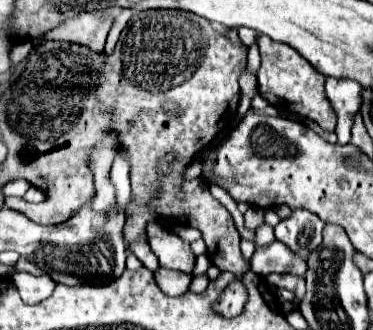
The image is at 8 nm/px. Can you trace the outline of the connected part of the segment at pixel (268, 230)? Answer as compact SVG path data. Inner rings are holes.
M262 223L262 225L256 229L256 247L268 245L272 239L274 239L274 229L272 229L272 225Z

